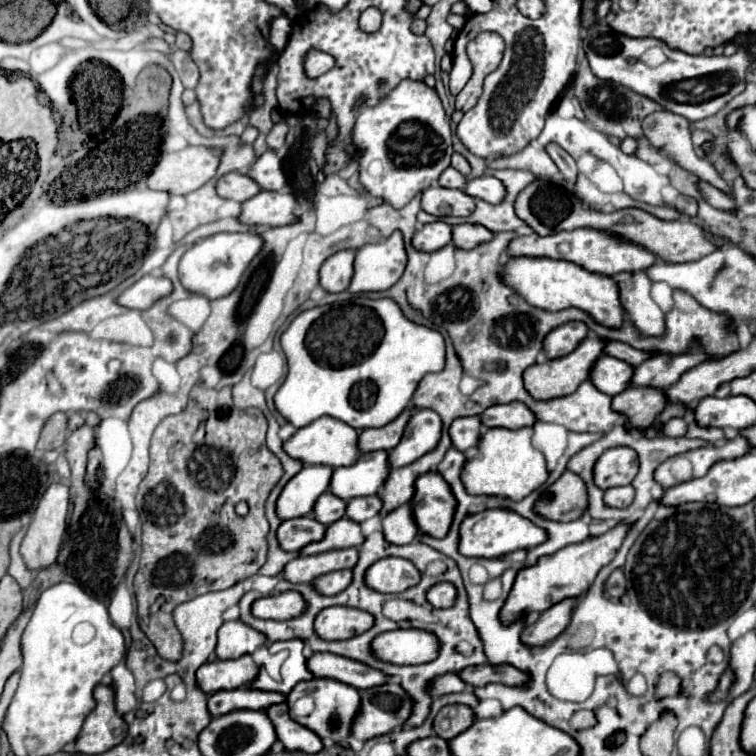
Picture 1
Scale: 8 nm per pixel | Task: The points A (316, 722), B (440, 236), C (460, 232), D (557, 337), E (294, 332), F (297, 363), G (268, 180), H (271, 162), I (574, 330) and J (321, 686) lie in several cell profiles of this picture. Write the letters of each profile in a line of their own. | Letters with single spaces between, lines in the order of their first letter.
A J
B
C
D I
E F
G H

